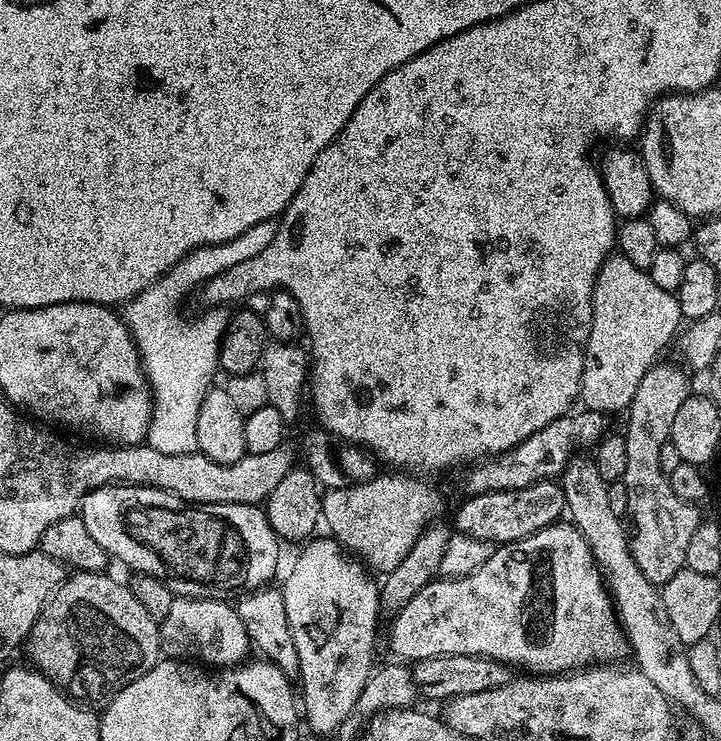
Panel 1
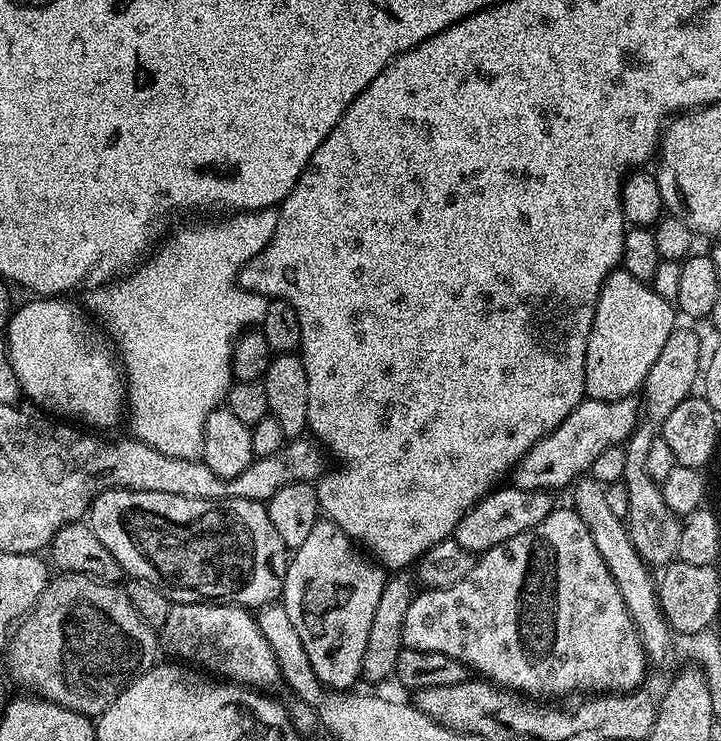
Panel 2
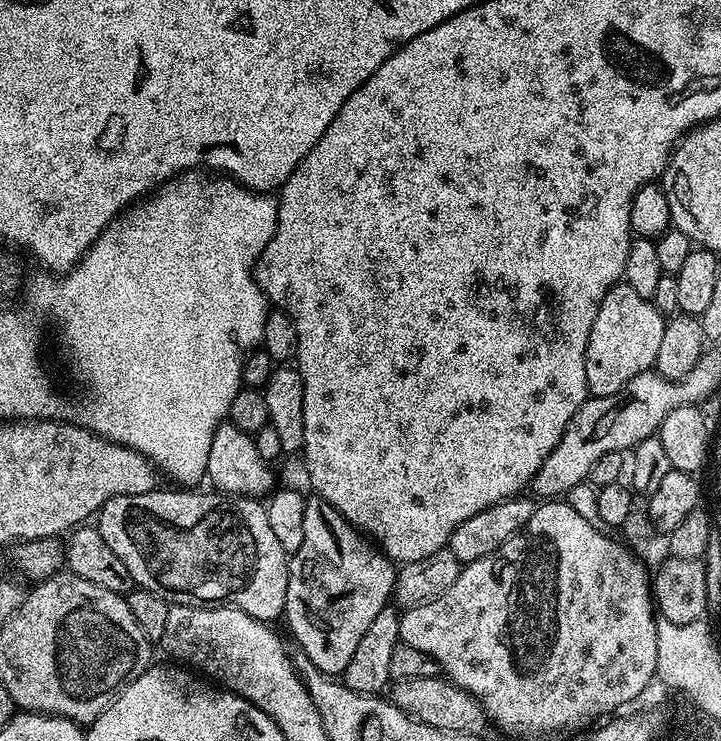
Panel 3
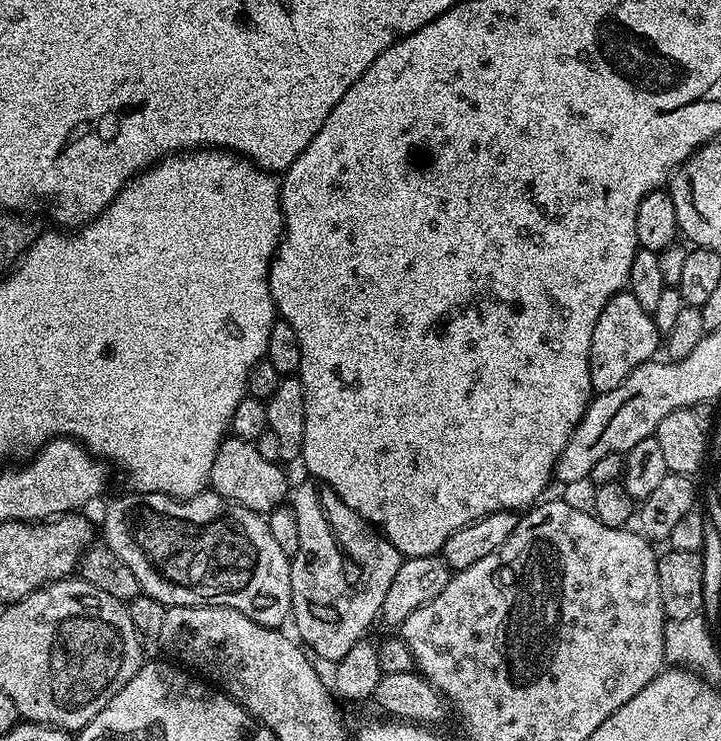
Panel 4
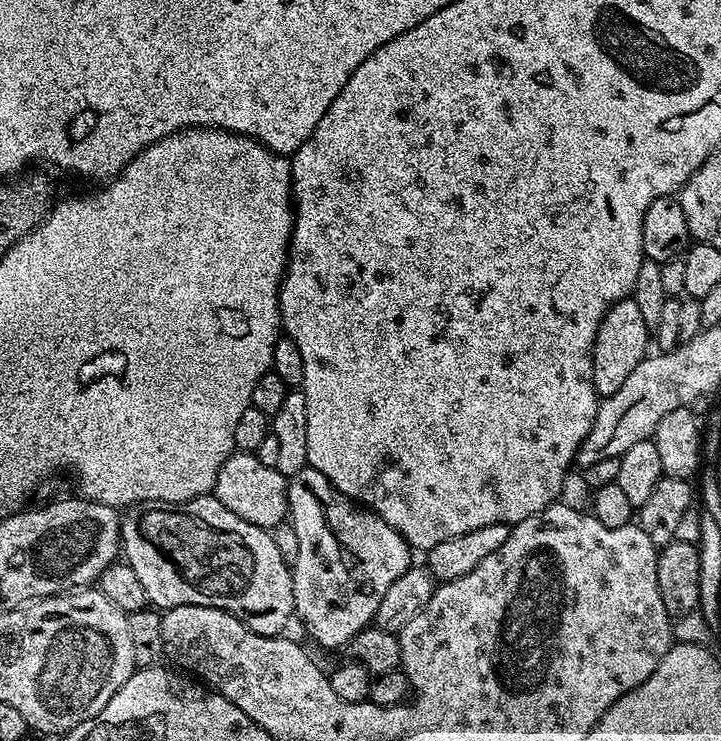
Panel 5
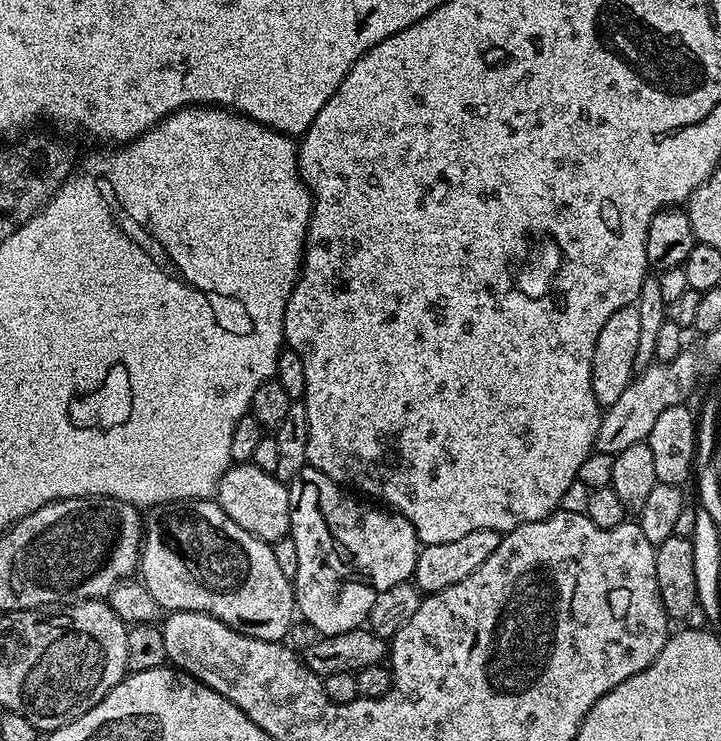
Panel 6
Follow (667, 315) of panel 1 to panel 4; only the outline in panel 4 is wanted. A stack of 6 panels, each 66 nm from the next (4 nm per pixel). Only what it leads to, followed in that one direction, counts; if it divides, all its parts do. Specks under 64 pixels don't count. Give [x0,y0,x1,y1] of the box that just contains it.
[590,290,662,394]

